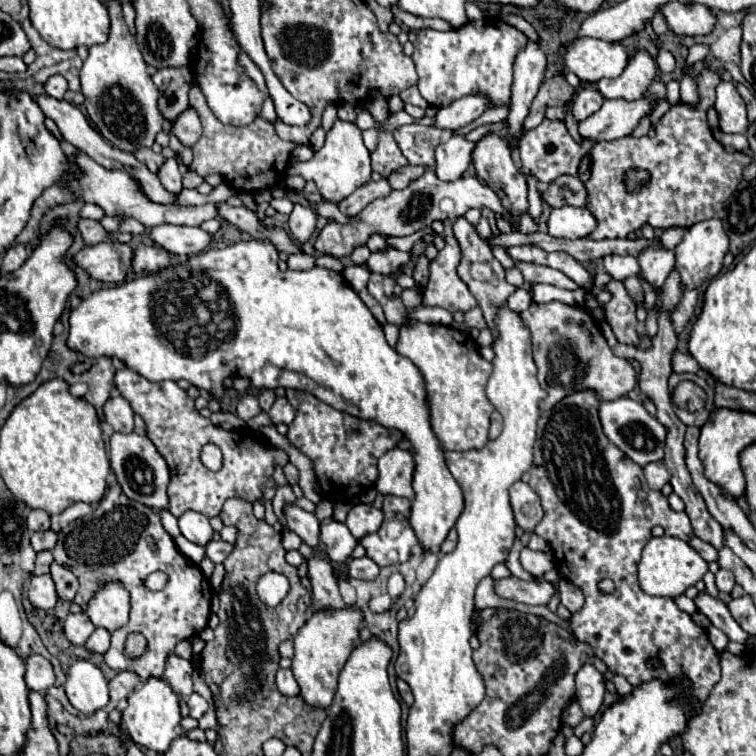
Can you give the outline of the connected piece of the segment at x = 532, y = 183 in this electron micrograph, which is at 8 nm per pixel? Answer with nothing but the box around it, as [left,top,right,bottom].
[527,174,541,224]

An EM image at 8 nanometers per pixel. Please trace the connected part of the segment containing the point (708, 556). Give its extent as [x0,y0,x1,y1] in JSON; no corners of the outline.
[689,538,719,562]

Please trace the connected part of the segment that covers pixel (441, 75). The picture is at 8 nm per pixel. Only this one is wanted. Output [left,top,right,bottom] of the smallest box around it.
[413,20,527,106]

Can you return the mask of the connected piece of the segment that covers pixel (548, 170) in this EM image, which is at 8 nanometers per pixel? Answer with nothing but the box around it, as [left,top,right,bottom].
[519,118,595,182]

